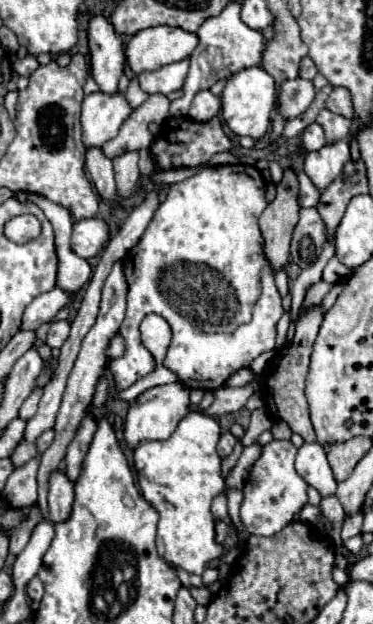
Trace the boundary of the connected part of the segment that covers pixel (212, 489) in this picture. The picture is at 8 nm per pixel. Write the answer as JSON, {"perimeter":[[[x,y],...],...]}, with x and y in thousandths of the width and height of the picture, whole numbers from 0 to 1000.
{"perimeter":[[[501,662],[448,707],[389,707],[362,720],[357,745],[362,745],[378,793],[426,822],[421,883],[448,902],[523,921],[539,921],[555,905],[592,896],[603,886],[598,873],[582,870],[576,864],[576,829],[566,825],[571,800],[592,793],[603,784],[603,768],[592,761],[592,732],[582,729],[576,720],[587,697],[592,697],[592,684],[571,668],[539,662]]]}

